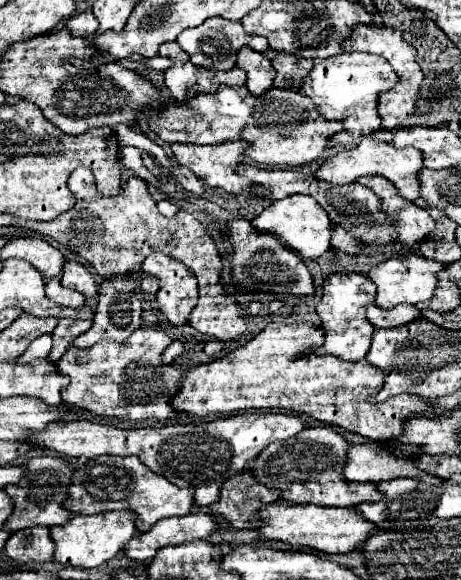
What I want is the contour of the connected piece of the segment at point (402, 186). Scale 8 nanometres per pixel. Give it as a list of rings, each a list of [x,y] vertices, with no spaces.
[[[362,140],[354,150],[344,150],[332,158],[328,158],[322,168],[314,174],[318,180],[326,180],[332,184],[352,184],[358,178],[366,174],[378,174],[394,182],[402,198],[416,200],[420,198],[420,182],[418,182],[418,170],[422,168],[422,152],[416,148],[396,148],[390,142],[380,140]]]

